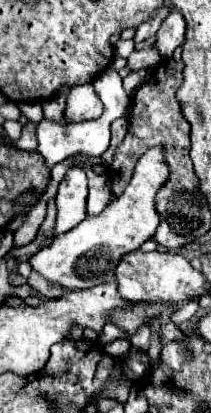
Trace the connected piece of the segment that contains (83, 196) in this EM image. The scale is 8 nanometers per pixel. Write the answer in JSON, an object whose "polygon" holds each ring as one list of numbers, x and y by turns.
{"polygon":[[69,168,59,184,57,200,57,222,55,234,63,234,75,228,85,218,87,200,87,176,83,168]]}

